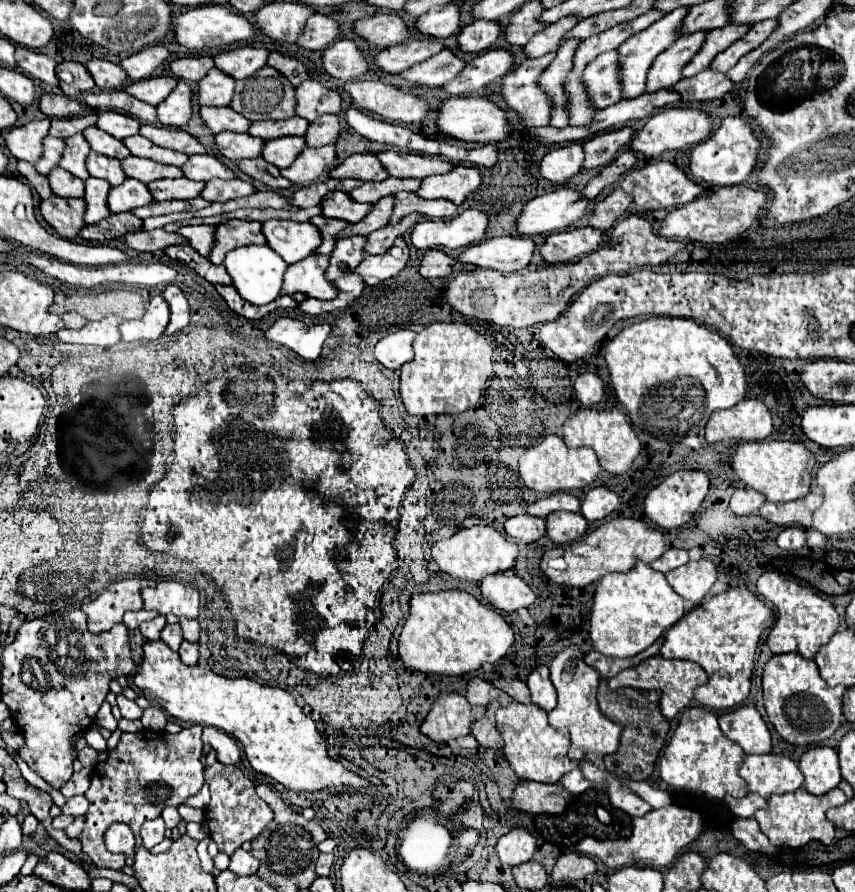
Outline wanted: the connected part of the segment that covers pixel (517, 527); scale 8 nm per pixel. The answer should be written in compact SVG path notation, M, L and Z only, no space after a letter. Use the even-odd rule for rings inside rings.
M517 515L505 521L505 531L509 537L523 541L523 543L533 543L539 537L545 535L545 519L541 517L531 517L531 515Z

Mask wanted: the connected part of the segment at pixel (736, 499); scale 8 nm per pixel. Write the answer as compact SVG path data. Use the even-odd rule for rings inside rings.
M739 487L739 489L733 493L729 507L731 507L731 511L733 511L735 515L753 515L753 513L757 513L757 511L761 509L761 505L763 505L765 501L767 501L767 499L765 499L763 493L755 491L755 489Z

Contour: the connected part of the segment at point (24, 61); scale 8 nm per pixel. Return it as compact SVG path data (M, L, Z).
M17 47L15 59L17 59L17 65L21 67L21 71L25 71L27 75L47 83L49 87L57 87L59 85L59 79L55 75L57 63L51 57L47 57L43 53L27 51L25 47Z

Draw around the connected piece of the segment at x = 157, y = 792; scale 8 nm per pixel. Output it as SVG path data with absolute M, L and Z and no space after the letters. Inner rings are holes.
M191 725L171 735L165 731L143 729L139 733L123 733L117 747L109 751L105 763L93 769L91 787L85 797L89 809L85 813L85 827L79 835L83 853L87 853L97 867L123 869L125 855L111 853L105 847L105 831L113 823L127 823L136 842L142 845L140 830L147 819L155 819L167 805L181 805L187 797L197 795L203 787L201 765L201 725Z

